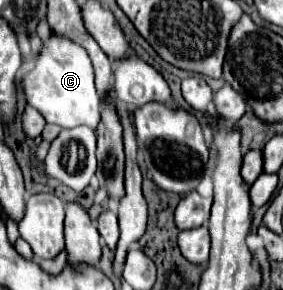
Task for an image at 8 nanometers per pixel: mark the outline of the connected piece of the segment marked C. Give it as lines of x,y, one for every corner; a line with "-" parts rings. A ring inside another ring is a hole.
50,33
40,53
36,55
34,69
22,75
20,85
26,95
26,103
34,107
46,119
46,123
54,123
64,129
78,125
96,129
100,121
100,97
96,93
90,57
82,45
76,45
58,33

